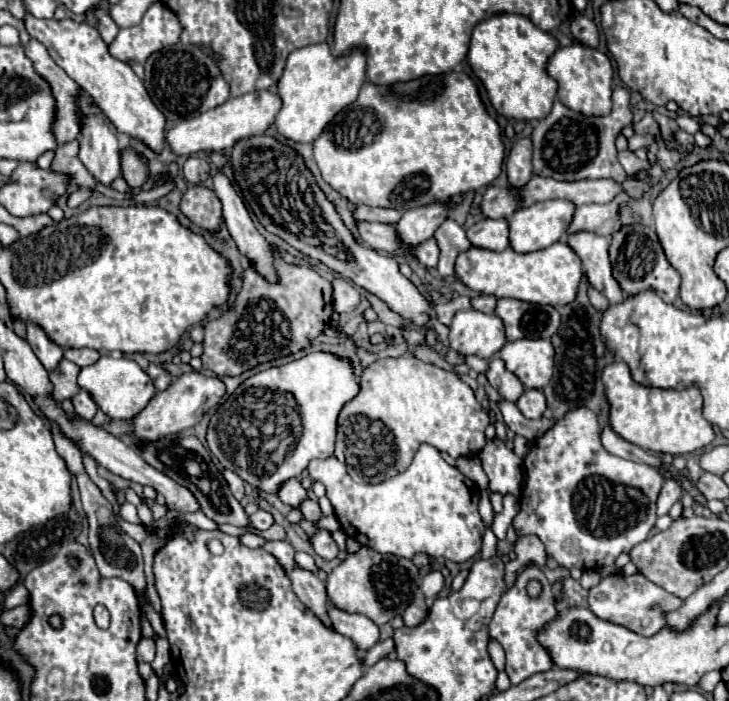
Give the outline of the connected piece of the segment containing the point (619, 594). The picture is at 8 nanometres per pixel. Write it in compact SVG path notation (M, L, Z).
M612 574L608 578L602 578L598 586L590 588L590 610L612 624L620 624L640 636L654 636L660 632L662 626L662 612L670 612L670 608L678 608L682 604L680 598L666 592L664 588L658 588L654 582L646 580L642 574L624 576L624 574Z

